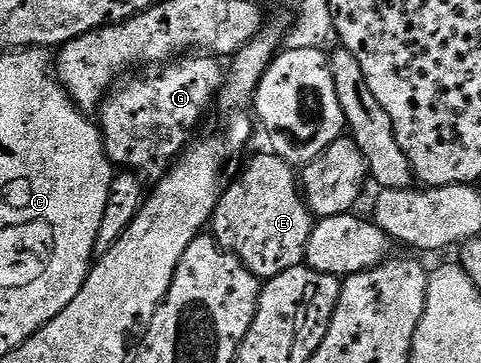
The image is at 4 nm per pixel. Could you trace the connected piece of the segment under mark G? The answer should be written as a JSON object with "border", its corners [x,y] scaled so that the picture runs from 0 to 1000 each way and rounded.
{"border":[[[389,146],[343,182],[306,182],[301,193],[287,201],[297,207],[287,207],[281,218],[264,215],[252,234],[239,237],[214,273],[210,298],[202,309],[212,394],[220,405],[220,427],[231,449],[285,477],[297,496],[299,490],[312,493],[310,499],[339,493],[345,474],[362,457],[374,421],[397,402],[405,380],[403,358],[418,344],[420,325],[435,311],[437,295],[441,306],[447,292],[449,264],[466,226],[466,185],[453,174],[459,171],[435,146]]]}

